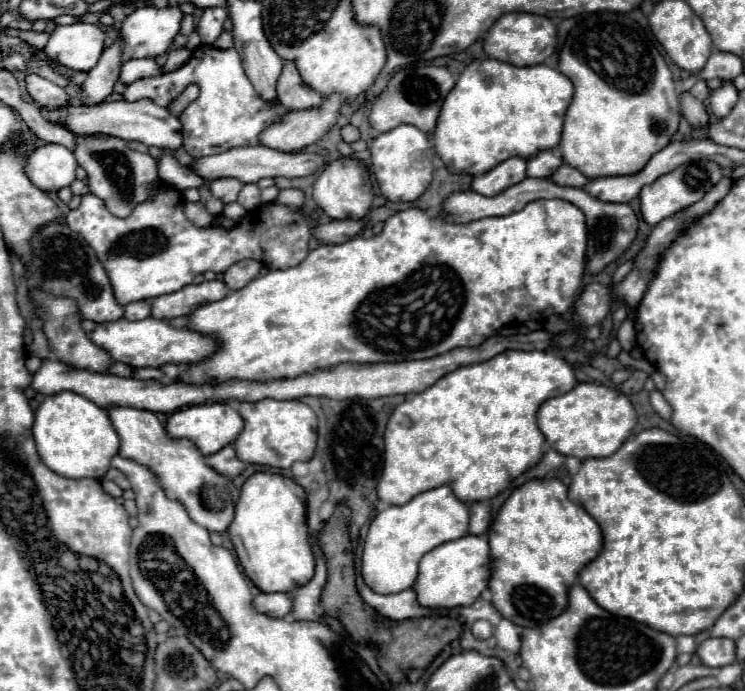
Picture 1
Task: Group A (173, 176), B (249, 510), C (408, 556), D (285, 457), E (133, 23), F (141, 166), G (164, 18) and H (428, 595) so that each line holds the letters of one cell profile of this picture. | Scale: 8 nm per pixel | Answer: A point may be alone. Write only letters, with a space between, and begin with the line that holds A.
A
B
C
D
E G
F
H

